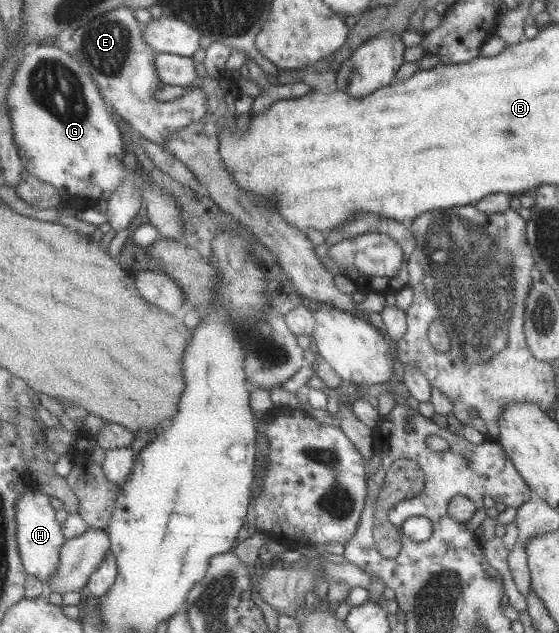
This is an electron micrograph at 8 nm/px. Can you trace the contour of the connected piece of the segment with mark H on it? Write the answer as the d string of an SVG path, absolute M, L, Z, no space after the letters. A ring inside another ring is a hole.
M34 485L17 501L17 536L23 563L26 571L37 575L45 586L50 585L51 577L60 565L61 547L67 540L62 523L56 521L56 509L52 508L50 496Z

